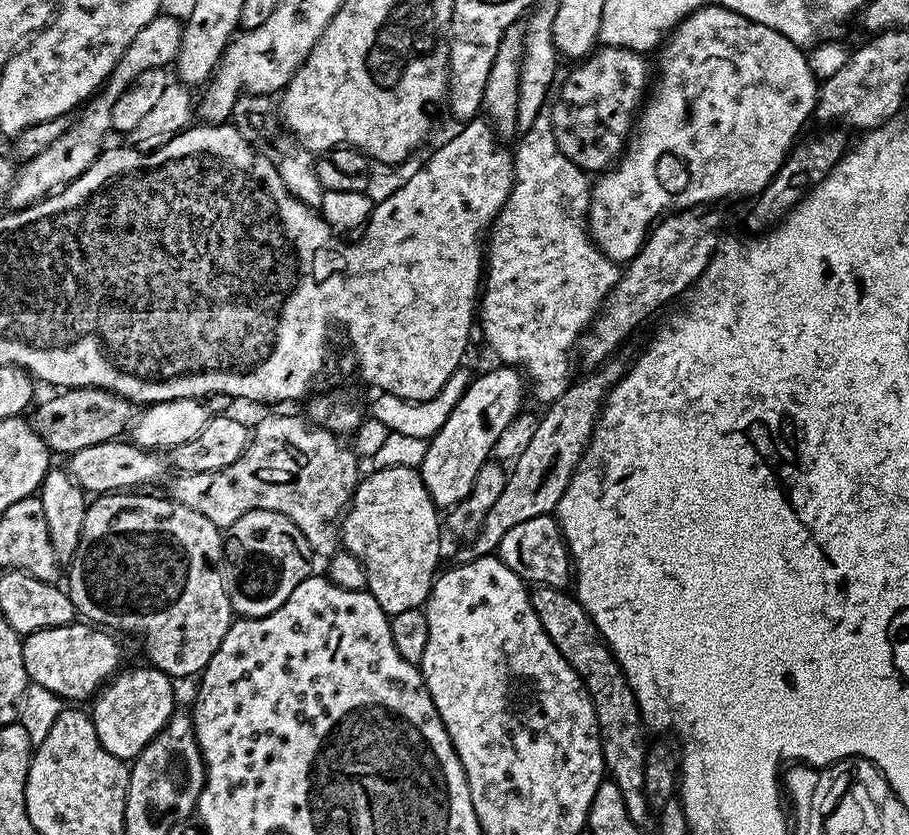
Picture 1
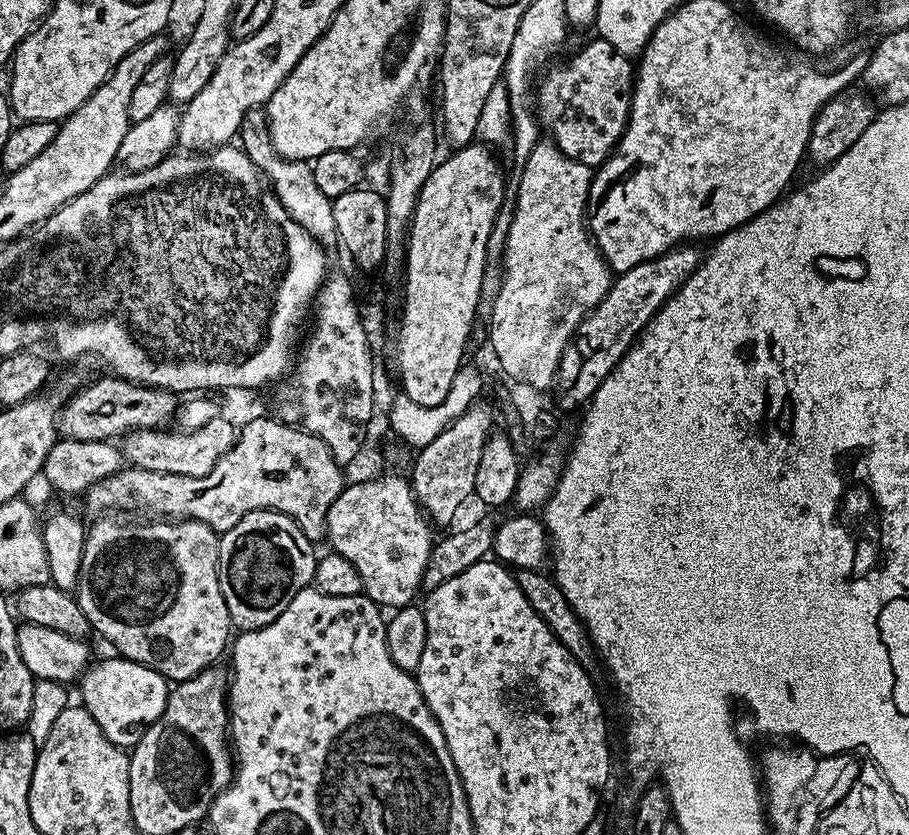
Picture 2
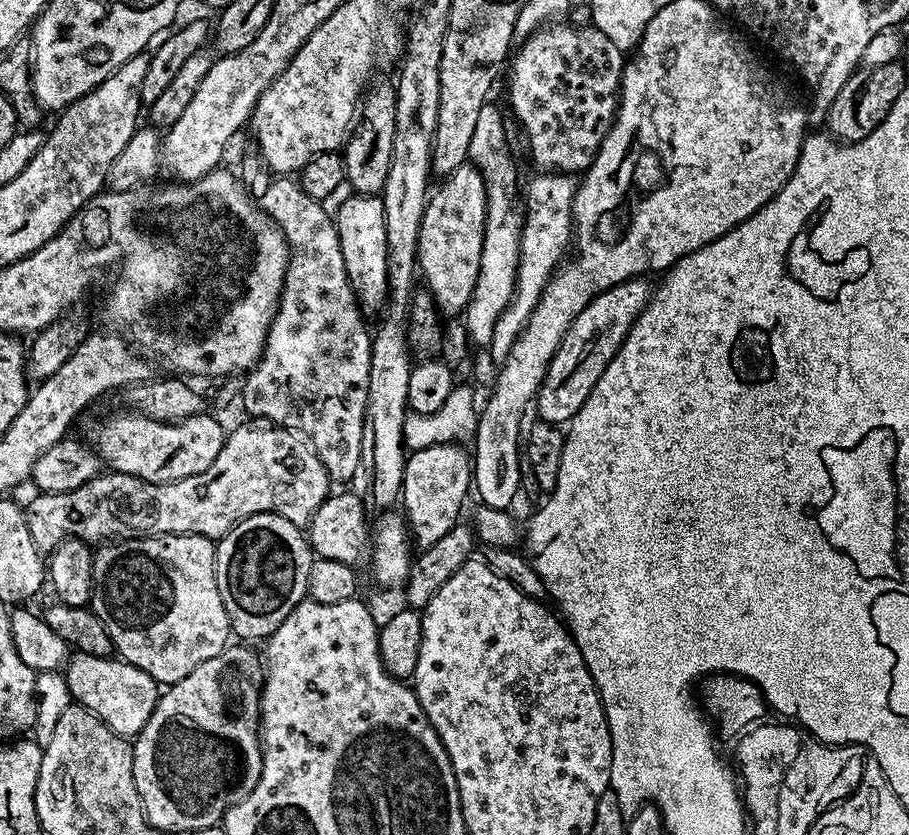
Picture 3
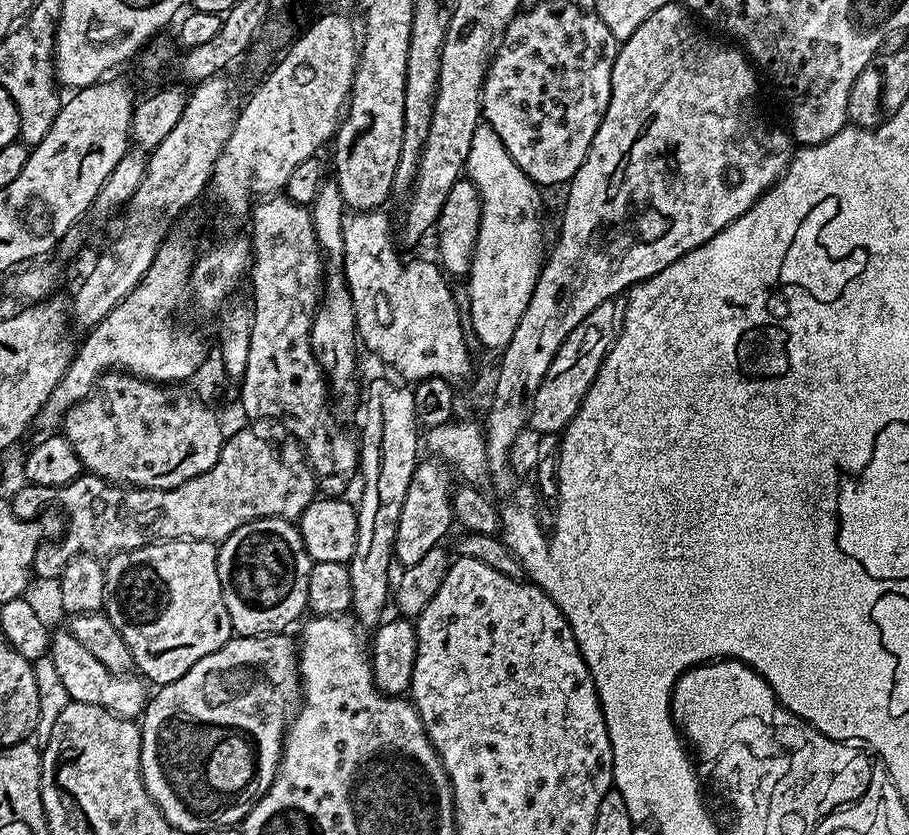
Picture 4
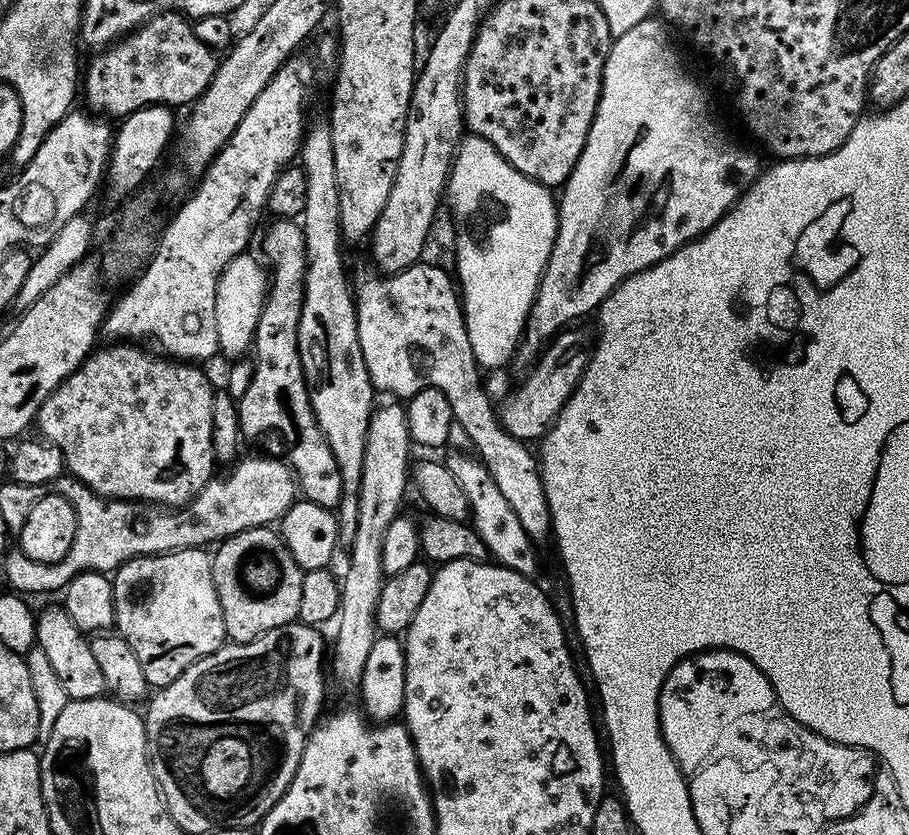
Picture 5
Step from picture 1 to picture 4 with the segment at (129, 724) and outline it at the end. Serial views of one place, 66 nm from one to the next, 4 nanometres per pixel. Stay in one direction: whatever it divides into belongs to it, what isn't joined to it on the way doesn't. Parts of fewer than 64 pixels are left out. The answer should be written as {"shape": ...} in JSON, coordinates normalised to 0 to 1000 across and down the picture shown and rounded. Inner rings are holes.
{"shape":[[[67,754],[56,758],[55,784],[64,801],[64,808],[68,811],[68,817],[73,822],[76,840],[85,838],[99,846],[112,846],[117,851],[138,860],[150,860],[157,854],[158,846],[165,837],[165,829],[158,825],[160,816],[145,807],[136,807],[129,812],[119,805],[117,798],[112,798],[112,793],[103,788],[103,783],[98,783],[87,771],[86,764],[81,764],[79,757]]]}

